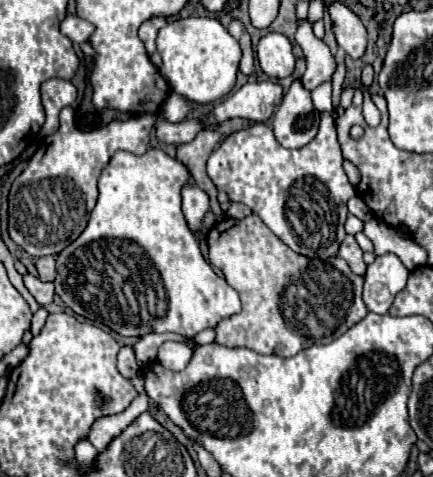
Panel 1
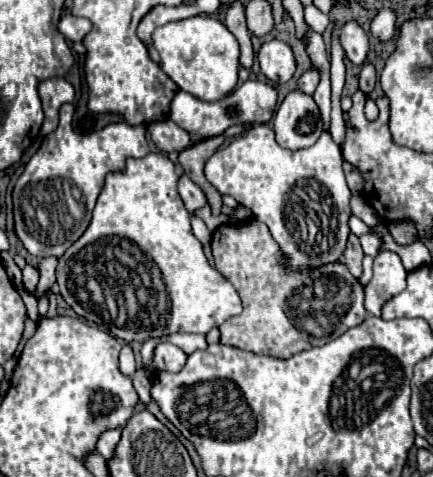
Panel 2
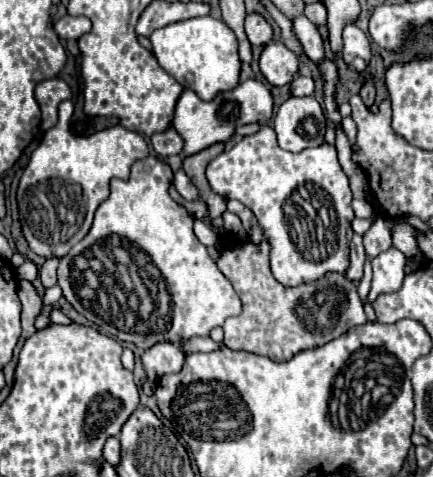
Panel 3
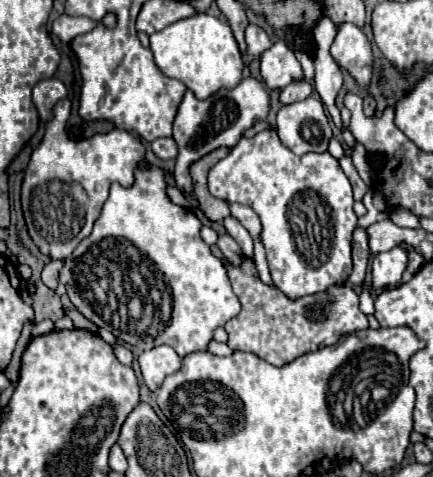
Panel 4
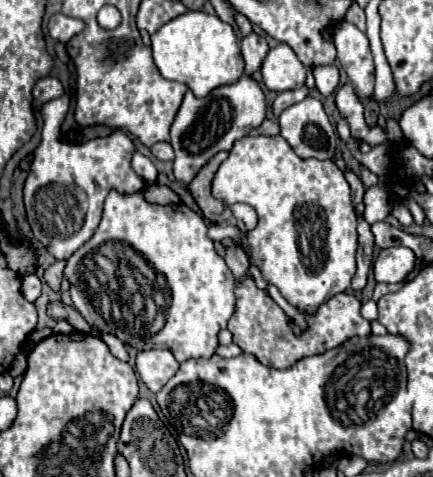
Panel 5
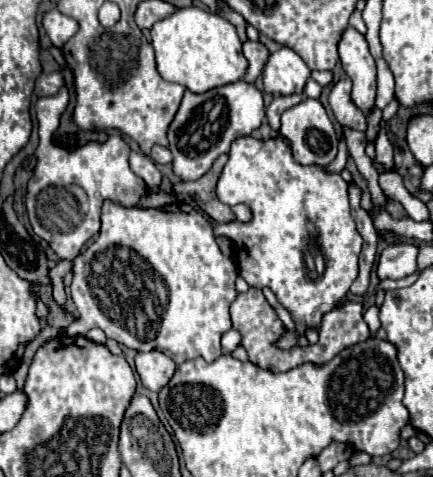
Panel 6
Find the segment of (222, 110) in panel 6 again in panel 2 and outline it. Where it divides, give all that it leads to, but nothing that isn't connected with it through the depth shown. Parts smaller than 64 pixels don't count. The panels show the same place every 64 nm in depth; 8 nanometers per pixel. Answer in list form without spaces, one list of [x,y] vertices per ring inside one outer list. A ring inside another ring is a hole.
[[[246,80],[242,86],[238,86],[236,90],[232,90],[230,94],[226,94],[224,98],[220,98],[216,102],[204,102],[192,94],[180,90],[172,100],[168,118],[190,134],[190,144],[198,144],[200,140],[224,134],[234,124],[246,124],[246,122],[250,122],[250,124],[262,122],[264,124],[264,122],[268,122],[274,114],[276,98],[278,98],[276,90],[270,84],[258,82],[258,80]],[[182,174],[178,178],[178,194],[180,194],[180,198],[182,198],[188,212],[194,212],[196,208],[202,208],[206,204],[204,192],[186,174]]]

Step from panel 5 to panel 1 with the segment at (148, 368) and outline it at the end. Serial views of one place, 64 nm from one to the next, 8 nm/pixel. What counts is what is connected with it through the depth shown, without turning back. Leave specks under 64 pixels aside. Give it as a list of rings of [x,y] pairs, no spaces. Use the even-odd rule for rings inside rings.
[[[164,342],[158,348],[158,362],[172,370],[172,372],[180,372],[186,368],[186,364],[192,358],[192,348],[188,344],[180,344],[180,342]]]

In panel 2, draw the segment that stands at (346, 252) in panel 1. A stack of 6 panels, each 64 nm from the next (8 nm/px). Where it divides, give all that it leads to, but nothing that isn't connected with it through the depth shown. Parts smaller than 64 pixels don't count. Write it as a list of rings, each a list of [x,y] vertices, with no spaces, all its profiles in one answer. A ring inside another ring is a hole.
[[[350,236],[348,238],[348,248],[344,252],[344,264],[348,266],[348,270],[356,278],[362,276],[362,258],[364,258],[364,252],[362,252],[358,236]]]

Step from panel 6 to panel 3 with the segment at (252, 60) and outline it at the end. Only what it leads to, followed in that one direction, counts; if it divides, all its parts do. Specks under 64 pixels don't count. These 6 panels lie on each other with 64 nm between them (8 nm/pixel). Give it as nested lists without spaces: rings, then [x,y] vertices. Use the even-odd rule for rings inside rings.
[[[250,14],[246,16],[246,36],[252,46],[266,46],[272,42],[272,28],[262,16]]]

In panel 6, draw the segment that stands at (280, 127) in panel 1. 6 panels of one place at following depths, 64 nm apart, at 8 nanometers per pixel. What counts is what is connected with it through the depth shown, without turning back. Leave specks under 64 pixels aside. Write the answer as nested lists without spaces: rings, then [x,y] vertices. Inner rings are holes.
[[[306,98],[300,104],[296,104],[290,110],[286,110],[282,114],[280,134],[286,136],[292,142],[292,154],[294,154],[294,160],[298,164],[304,164],[304,166],[310,166],[310,164],[326,166],[326,164],[330,164],[336,158],[338,136],[336,136],[336,130],[332,126],[324,106],[318,100]]]

